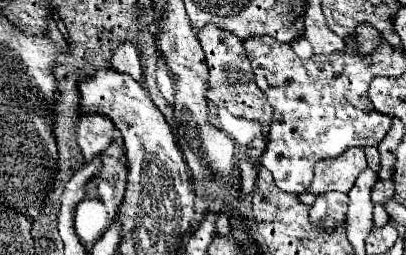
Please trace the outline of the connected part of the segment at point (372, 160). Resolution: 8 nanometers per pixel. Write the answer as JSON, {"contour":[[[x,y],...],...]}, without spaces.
{"contour":[[[368,146],[368,148],[364,148],[364,152],[366,152],[368,168],[372,168],[374,172],[378,172],[378,170],[380,170],[380,152],[378,152],[378,148]]]}

